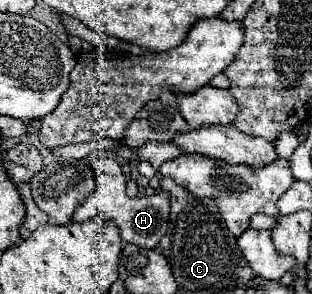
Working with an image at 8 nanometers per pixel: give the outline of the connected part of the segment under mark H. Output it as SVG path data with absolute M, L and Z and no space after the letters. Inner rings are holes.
M103 160L95 166L95 180L97 186L91 196L85 198L85 202L75 210L73 220L75 222L85 222L85 220L113 220L119 230L123 240L133 242L143 248L155 248L159 240L165 234L167 222L169 222L169 194L153 194L145 198L129 198L125 192L125 174L121 170L121 164L115 160Z

